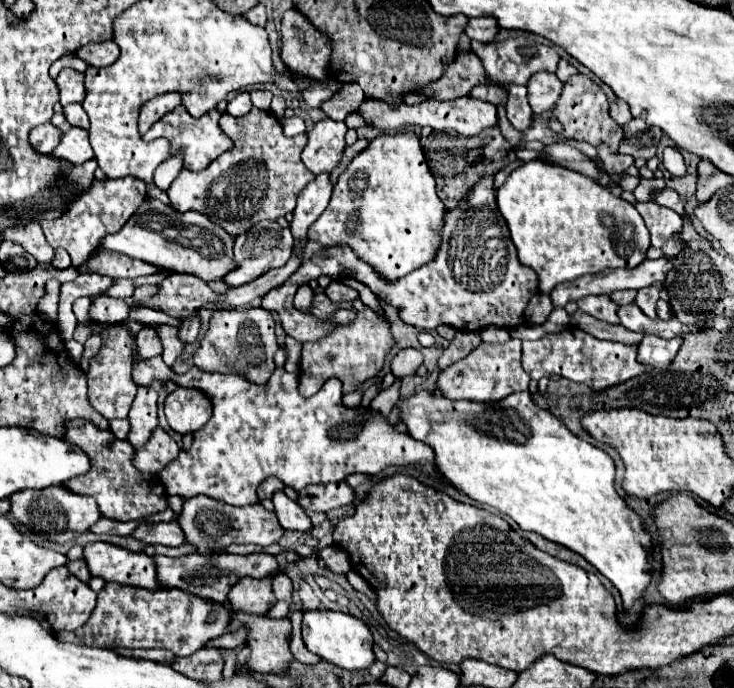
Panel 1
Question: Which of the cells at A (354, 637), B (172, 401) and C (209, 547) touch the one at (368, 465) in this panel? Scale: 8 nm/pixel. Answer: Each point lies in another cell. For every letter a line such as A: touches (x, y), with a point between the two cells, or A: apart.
A: apart
B: touches (206, 396)
C: touches (221, 500)

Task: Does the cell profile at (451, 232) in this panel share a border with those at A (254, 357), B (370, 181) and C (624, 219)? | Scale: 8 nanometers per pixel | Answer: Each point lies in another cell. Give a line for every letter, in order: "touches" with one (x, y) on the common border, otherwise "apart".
A: touches (270, 310)
B: touches (377, 272)
C: touches (510, 236)

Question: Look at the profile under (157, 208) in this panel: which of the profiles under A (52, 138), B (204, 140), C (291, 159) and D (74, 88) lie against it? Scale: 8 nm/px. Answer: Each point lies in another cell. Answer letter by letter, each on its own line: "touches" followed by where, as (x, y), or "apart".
A: apart
B: apart
C: touches (206, 216)
D: apart

